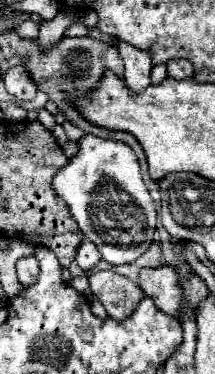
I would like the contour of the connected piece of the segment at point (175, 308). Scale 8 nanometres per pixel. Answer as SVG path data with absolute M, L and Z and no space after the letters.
M172 266L162 268L144 268L140 272L138 284L156 304L156 308L164 310L164 314L172 314L176 320L182 320L182 286L178 282L178 274Z

